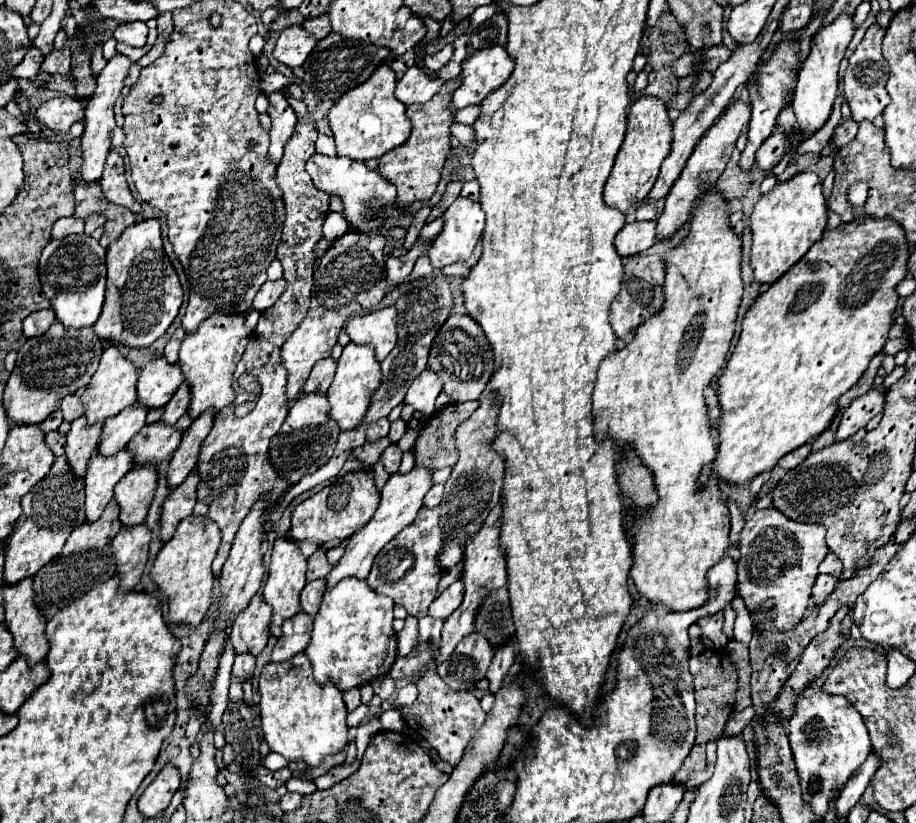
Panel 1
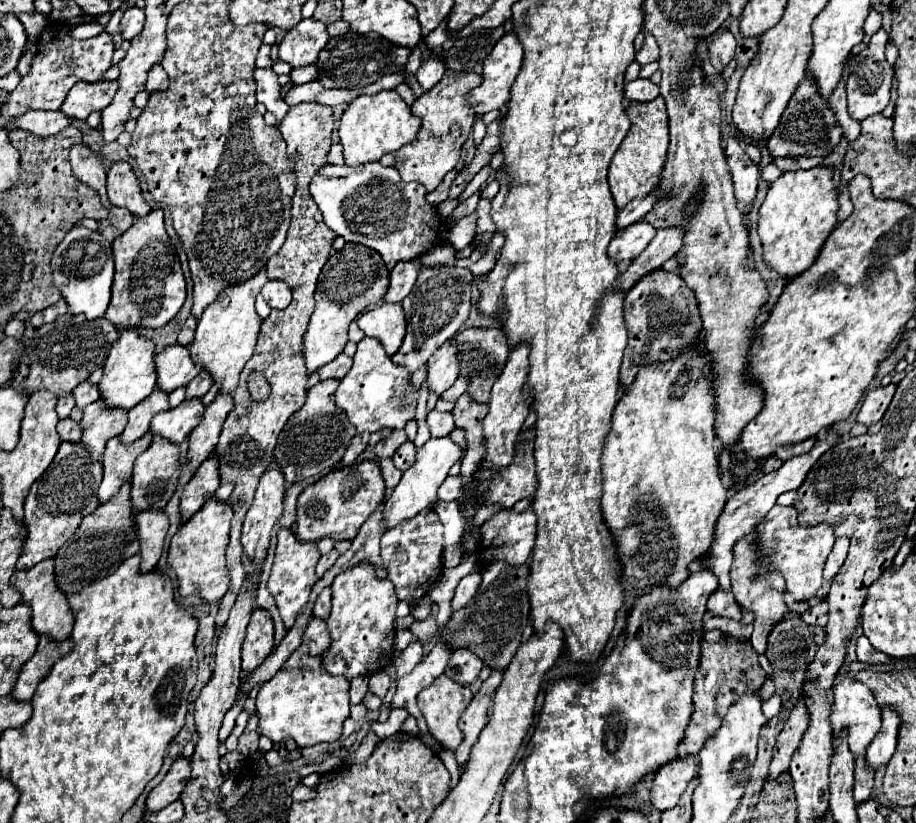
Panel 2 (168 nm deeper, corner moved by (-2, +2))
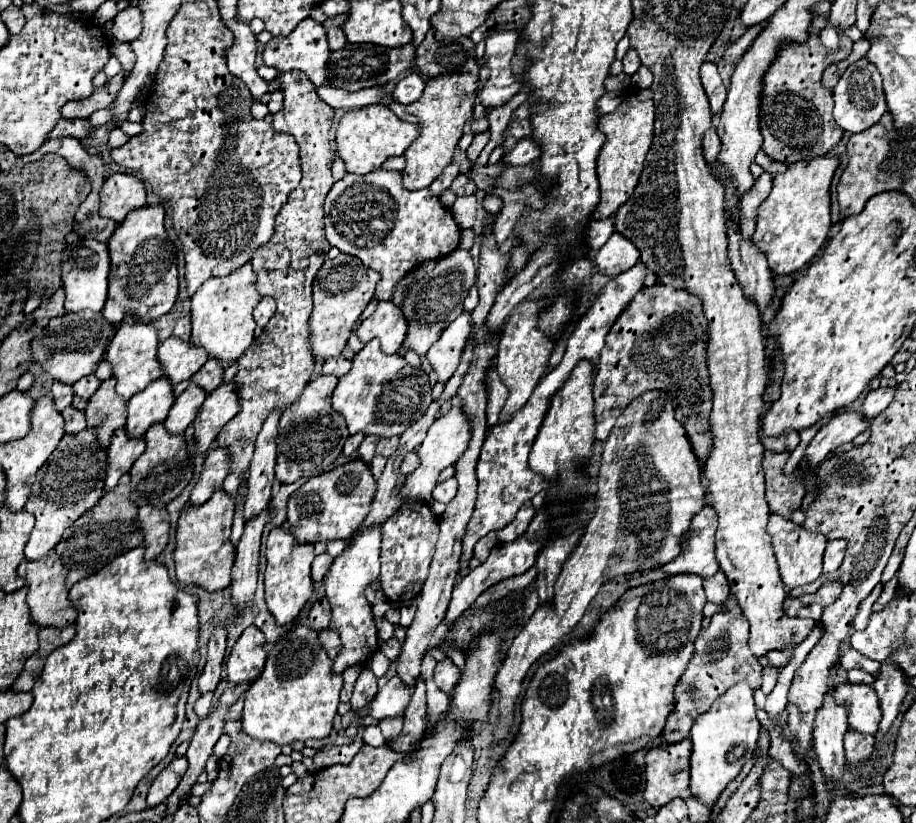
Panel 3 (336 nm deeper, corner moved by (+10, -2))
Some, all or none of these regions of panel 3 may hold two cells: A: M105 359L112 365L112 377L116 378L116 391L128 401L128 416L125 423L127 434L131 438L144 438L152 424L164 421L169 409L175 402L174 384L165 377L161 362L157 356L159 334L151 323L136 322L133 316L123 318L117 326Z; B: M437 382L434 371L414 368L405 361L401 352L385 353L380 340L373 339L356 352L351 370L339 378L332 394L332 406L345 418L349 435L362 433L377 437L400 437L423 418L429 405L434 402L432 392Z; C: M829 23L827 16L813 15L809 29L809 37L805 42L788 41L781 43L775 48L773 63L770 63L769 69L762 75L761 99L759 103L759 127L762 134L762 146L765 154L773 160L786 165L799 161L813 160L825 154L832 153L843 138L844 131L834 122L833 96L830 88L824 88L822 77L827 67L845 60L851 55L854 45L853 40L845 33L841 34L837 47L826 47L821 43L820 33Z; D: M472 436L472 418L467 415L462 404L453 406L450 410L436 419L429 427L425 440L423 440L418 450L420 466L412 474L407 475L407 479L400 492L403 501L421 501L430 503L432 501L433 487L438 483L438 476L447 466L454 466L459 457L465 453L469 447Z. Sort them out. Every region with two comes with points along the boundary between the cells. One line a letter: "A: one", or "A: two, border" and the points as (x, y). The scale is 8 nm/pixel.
A: two, border (163, 374), (153, 379), (127, 400)
B: one
C: one
D: one

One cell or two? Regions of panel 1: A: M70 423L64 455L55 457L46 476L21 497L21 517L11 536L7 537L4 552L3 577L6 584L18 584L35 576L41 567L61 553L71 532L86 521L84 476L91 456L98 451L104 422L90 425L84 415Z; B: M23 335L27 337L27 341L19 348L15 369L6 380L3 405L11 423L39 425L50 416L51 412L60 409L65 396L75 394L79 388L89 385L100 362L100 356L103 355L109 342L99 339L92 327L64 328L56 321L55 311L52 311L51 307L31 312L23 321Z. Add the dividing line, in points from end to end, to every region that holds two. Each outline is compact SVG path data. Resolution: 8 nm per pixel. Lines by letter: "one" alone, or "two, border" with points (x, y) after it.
A: two, border (64, 455), (71, 470), (78, 476), (83, 477)
B: two, border (56, 321), (40, 335), (27, 338)

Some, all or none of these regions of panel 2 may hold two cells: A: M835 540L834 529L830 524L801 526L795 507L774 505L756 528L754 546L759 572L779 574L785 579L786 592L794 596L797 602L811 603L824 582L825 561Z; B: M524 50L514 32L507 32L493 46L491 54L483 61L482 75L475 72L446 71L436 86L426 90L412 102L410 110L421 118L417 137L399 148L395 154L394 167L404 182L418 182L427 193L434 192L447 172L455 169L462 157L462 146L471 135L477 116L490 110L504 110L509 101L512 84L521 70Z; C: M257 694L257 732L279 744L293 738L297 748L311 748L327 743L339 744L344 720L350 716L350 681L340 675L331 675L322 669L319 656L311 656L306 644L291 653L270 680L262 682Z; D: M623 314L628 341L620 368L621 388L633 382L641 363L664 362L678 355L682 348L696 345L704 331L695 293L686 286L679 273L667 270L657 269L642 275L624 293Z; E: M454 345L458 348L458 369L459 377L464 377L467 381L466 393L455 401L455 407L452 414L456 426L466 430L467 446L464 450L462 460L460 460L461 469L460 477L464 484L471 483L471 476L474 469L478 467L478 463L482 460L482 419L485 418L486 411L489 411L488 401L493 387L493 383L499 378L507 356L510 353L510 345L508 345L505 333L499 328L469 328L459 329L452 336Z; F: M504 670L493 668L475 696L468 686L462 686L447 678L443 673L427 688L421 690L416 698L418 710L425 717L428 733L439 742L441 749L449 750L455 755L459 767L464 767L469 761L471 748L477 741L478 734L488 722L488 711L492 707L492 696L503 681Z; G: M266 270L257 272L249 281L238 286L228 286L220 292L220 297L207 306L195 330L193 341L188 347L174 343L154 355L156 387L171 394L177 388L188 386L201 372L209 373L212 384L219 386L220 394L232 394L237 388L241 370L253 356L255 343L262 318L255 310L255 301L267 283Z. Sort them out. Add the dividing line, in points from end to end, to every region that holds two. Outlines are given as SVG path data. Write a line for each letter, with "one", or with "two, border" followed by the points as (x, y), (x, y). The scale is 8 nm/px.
A: one
B: two, border (482, 75), (481, 81), (464, 96), (466, 103), (477, 115)
C: one
D: one
E: two, border (465, 393), (474, 401), (487, 403)
F: two, border (473, 695), (459, 719), (459, 728), (462, 731), (463, 740), (455, 755)
G: two, border (188, 347), (190, 358), (202, 368)

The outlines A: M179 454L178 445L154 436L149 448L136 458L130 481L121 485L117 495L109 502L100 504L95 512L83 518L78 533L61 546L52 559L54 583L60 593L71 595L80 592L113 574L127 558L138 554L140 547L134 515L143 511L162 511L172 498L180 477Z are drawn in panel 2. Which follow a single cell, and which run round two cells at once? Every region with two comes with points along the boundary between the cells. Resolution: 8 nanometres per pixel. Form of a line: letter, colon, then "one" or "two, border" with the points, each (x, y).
A: two, border (130, 481), (129, 500), (133, 515)

